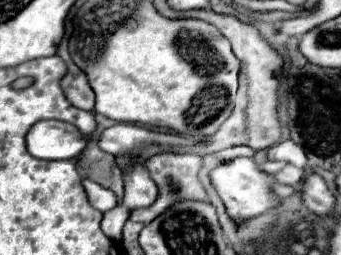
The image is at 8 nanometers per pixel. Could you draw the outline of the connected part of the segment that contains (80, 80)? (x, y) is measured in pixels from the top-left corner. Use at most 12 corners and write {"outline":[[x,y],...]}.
{"outline":[[72,19],[66,22],[57,55],[67,64],[60,80],[68,102],[80,110],[94,108],[94,92],[68,52]]}

